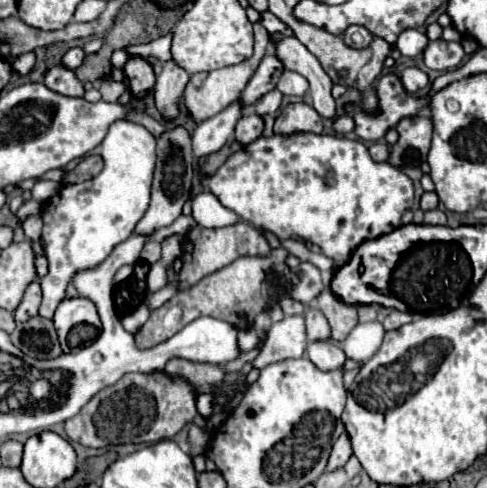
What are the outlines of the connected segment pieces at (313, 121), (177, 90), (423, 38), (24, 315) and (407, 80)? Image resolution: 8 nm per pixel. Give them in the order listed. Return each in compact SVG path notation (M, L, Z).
M303 101L297 103L289 103L283 107L281 115L275 119L275 133L297 133L297 131L313 131L313 133L321 133L323 131L323 117L309 105Z
M173 61L163 63L163 71L153 87L153 97L157 111L165 121L173 121L179 117L179 103L183 99L187 81L189 73L185 69L177 67Z
M405 29L395 43L395 47L401 51L401 55L407 55L407 57L415 57L415 55L423 53L427 45L429 45L427 35L419 33L417 29Z
M33 281L27 287L19 307L15 309L15 321L21 323L21 321L27 321L29 317L35 317L37 311L39 311L39 305L41 305L41 287L39 287L37 281Z
M407 67L401 73L401 83L403 83L407 93L417 93L421 87L427 87L429 77L425 71L421 71L417 67Z

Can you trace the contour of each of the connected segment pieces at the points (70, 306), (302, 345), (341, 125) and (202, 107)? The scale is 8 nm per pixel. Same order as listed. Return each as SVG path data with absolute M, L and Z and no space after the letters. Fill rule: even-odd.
M71 297L71 299L63 299L53 315L55 321L55 329L59 333L59 341L63 345L65 351L69 351L67 347L67 335L69 331L79 325L79 323L89 323L97 329L101 329L101 319L97 315L95 305L85 299L85 297Z
M291 315L271 325L267 339L261 347L261 353L253 359L255 369L263 369L269 363L299 359L307 349L305 319L303 315Z
M341 115L341 117L335 117L333 119L333 129L339 133L339 135L345 135L349 131L353 131L355 123L353 123L353 117L351 115Z
M257 21L257 23L253 25L253 31L255 31L255 53L253 53L253 57L249 57L249 59L243 61L243 63L229 65L229 67L223 67L223 69L205 73L201 85L199 85L193 93L187 93L189 97L185 99L185 105L187 105L187 109L189 109L191 117L193 117L193 121L201 123L201 121L205 121L205 119L217 115L217 113L223 111L227 105L231 105L233 101L239 99L241 91L243 91L245 85L249 83L249 77L255 73L259 61L263 59L263 55L265 55L265 51L267 51L267 45L269 45L269 33L267 33L265 27L261 25L261 21Z

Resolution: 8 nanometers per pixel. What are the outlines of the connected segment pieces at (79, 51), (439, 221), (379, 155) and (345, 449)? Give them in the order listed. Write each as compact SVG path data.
M81 47L71 48L65 53L65 55L63 55L61 65L71 70L75 70L82 64L84 57L85 53Z
M441 209L425 211L425 223L429 223L429 225L447 225L447 217Z
M373 143L369 147L369 153L371 153L373 161L387 161L387 157L389 157L389 149L385 143Z
M343 433L343 435L335 441L335 445L333 445L333 451L331 451L331 457L329 457L327 471L335 471L335 469L343 467L351 455L353 455L353 449L351 449L349 437L347 437L347 433Z

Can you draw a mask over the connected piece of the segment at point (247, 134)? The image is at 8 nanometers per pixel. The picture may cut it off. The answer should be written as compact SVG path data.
M247 113L239 119L237 127L235 127L235 139L241 143L241 145L247 145L251 141L255 141L257 137L261 137L263 133L263 117L257 115L257 113Z

